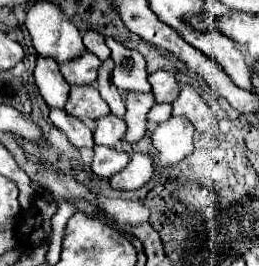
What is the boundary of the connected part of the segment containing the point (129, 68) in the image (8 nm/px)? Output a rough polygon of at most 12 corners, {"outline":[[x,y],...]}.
{"outline":[[106,38],[112,82],[120,92],[150,92],[146,60]]}

